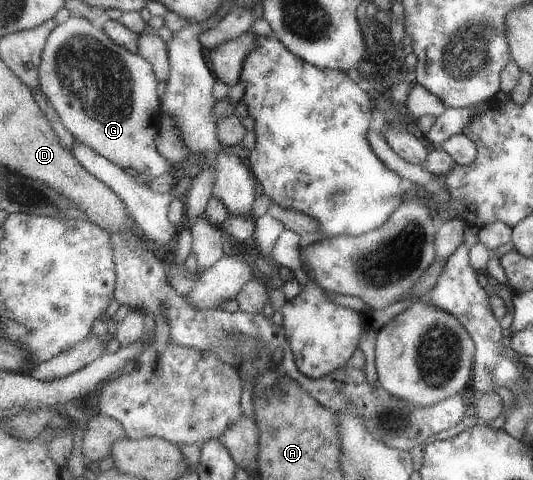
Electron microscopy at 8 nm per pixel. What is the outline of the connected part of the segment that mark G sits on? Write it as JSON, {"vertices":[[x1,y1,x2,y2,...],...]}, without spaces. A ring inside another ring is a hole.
{"vertices":[[70,16,55,28,47,40,39,68,39,86,42,92,58,111,66,130,76,139,118,166,133,168,138,173,149,174,154,178,166,173,181,172,181,175,193,180,204,165,203,154,190,152,184,162,174,164,159,152,157,138,161,131,163,110,158,82,155,68,139,52,131,53,113,41,104,29,95,28,90,20,80,16]]}

